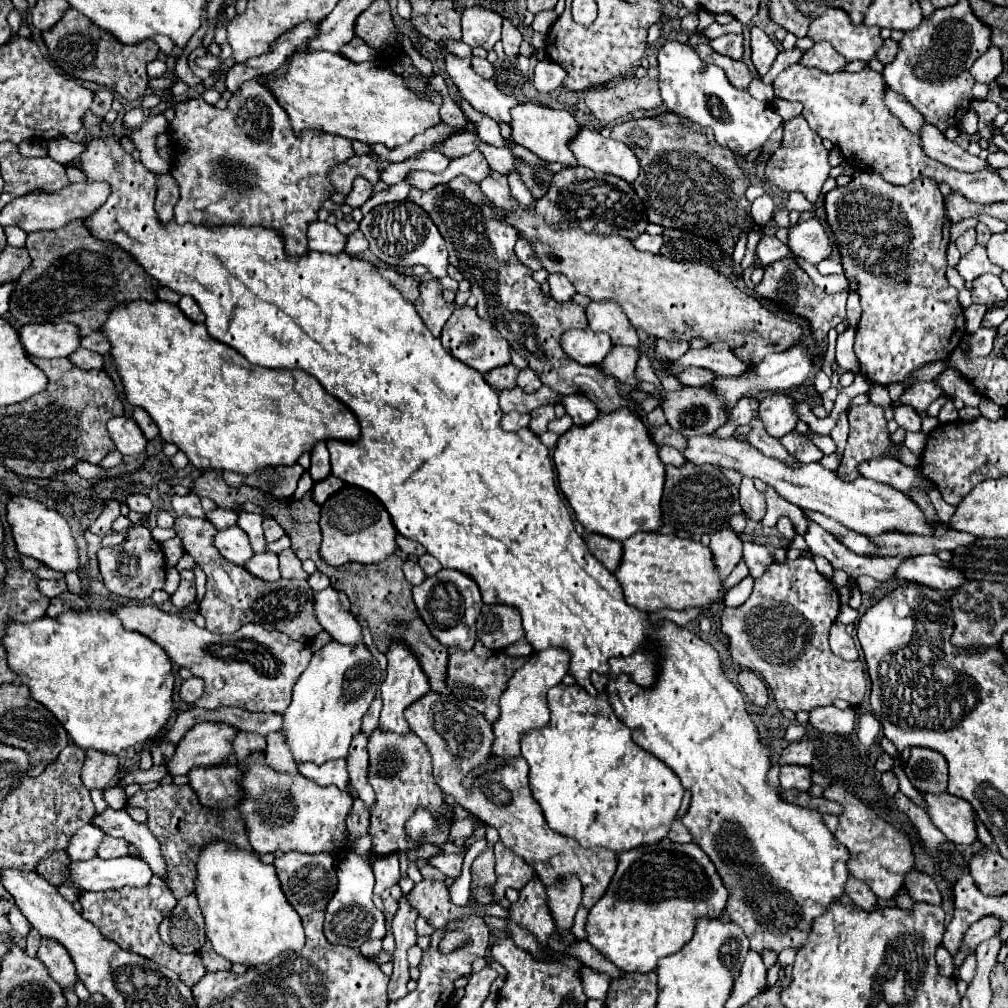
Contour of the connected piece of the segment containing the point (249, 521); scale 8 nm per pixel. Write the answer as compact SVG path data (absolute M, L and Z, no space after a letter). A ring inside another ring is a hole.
M240 512L238 516L238 526L250 536L250 544L252 550L262 554L266 552L268 542L264 540L264 530L262 530L262 514L248 514L248 512Z

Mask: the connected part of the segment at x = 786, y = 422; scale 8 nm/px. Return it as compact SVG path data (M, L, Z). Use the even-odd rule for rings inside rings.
M770 394L760 402L759 417L770 436L782 438L796 428L796 404L790 394Z

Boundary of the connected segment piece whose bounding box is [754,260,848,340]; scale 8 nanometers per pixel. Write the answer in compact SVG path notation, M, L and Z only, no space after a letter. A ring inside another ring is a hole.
M778 260L772 262L770 266L766 266L764 270L764 278L758 286L754 286L758 296L770 298L780 302L786 310L800 314L802 318L810 320L812 326L812 336L816 340L822 340L830 328L836 328L840 322L846 320L846 292L842 294L826 294L822 288L818 288L810 276L792 260Z

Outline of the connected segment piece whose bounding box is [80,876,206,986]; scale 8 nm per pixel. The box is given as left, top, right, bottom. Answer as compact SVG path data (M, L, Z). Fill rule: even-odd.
M152 876L150 884L144 888L128 886L120 890L108 890L108 892L84 892L80 896L80 904L82 904L82 918L94 922L96 928L100 928L104 936L120 944L120 948L170 968L180 976L180 980L186 986L194 986L204 976L206 968L198 954L180 954L176 952L176 948L168 948L168 944L160 940L158 934L160 920L164 920L164 916L168 916L168 912L172 912L172 908L176 906L176 898L172 896L172 890L166 886L162 878Z

